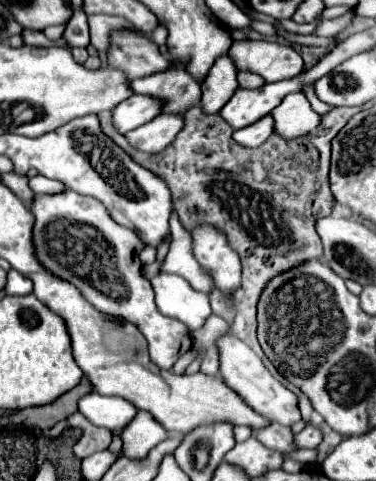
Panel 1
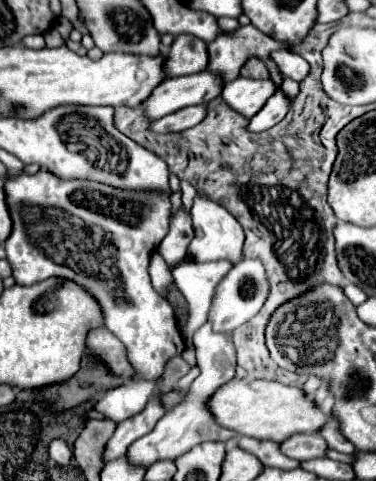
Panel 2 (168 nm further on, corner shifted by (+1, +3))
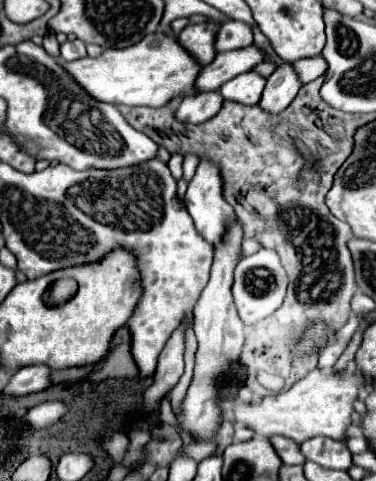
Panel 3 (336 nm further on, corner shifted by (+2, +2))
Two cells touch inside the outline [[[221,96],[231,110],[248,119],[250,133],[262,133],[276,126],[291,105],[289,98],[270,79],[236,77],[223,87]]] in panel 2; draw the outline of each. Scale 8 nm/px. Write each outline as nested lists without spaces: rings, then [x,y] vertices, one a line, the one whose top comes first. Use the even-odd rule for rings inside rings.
[[[239,76],[232,82],[227,82],[221,96],[231,110],[250,121],[279,88],[270,79],[249,79]]]
[[[279,88],[265,106],[251,118],[248,124],[248,132],[250,133],[262,133],[265,130],[270,130],[273,126],[276,126],[290,110],[289,98]]]

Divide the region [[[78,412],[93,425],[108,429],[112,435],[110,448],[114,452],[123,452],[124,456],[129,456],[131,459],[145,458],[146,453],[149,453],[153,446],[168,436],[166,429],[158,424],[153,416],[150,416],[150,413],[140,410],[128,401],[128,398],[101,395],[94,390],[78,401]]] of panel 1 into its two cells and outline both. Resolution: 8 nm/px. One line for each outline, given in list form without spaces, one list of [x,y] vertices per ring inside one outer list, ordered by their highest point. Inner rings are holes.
[[[97,391],[88,393],[78,401],[78,412],[93,425],[108,429],[112,435],[110,448],[120,452],[123,448],[121,434],[132,424],[140,411],[128,398],[101,395]]]
[[[140,410],[136,418],[132,420],[132,424],[121,434],[123,441],[121,452],[131,459],[145,458],[146,453],[149,453],[153,446],[166,439],[167,436],[166,429],[158,424],[150,413]]]

